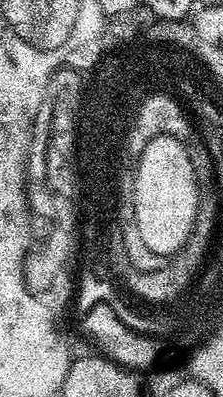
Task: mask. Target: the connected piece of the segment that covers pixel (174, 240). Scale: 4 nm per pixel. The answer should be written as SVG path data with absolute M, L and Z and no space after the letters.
M177 138L150 139L139 150L140 162L134 165L130 211L132 208L132 213L136 216L133 217L134 224L157 258L177 253L194 227L195 212L198 211L198 188L188 150L189 146Z

